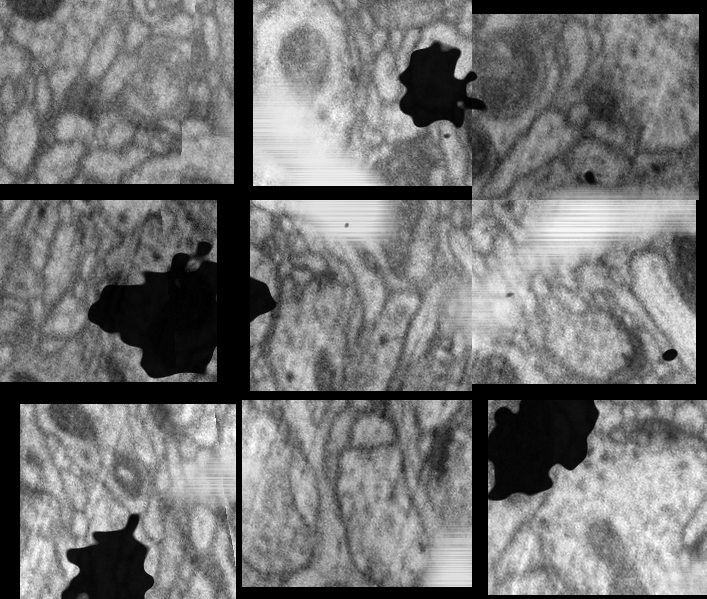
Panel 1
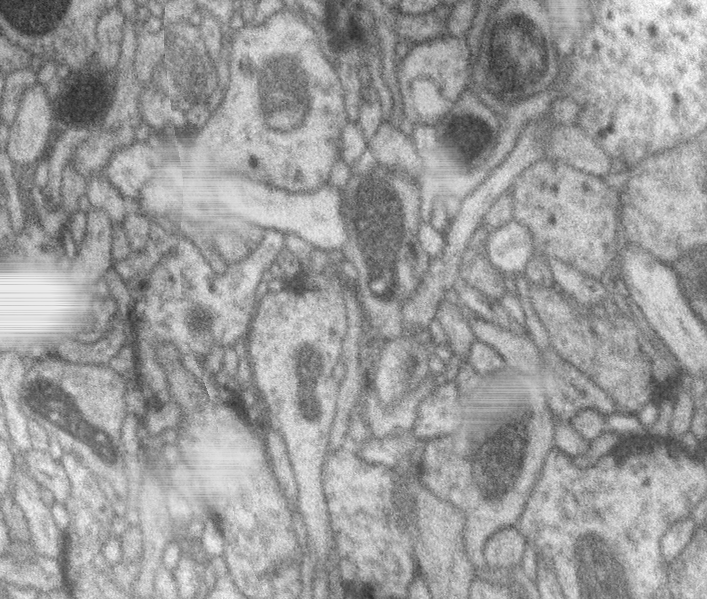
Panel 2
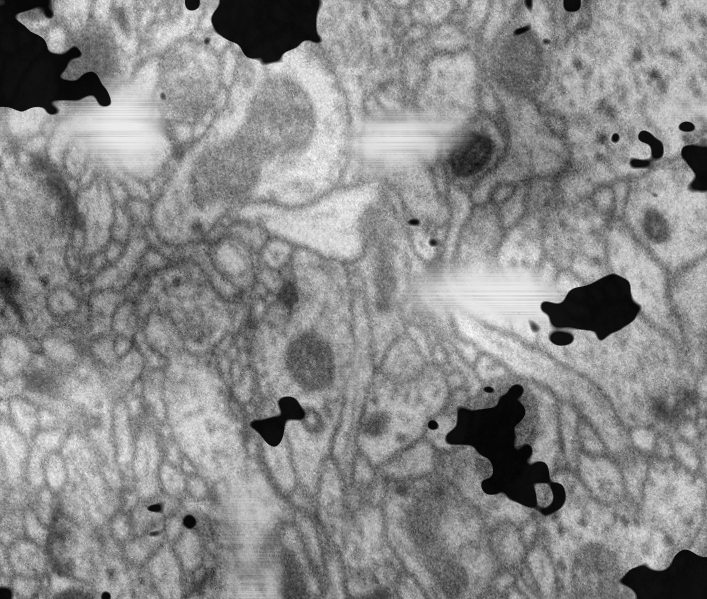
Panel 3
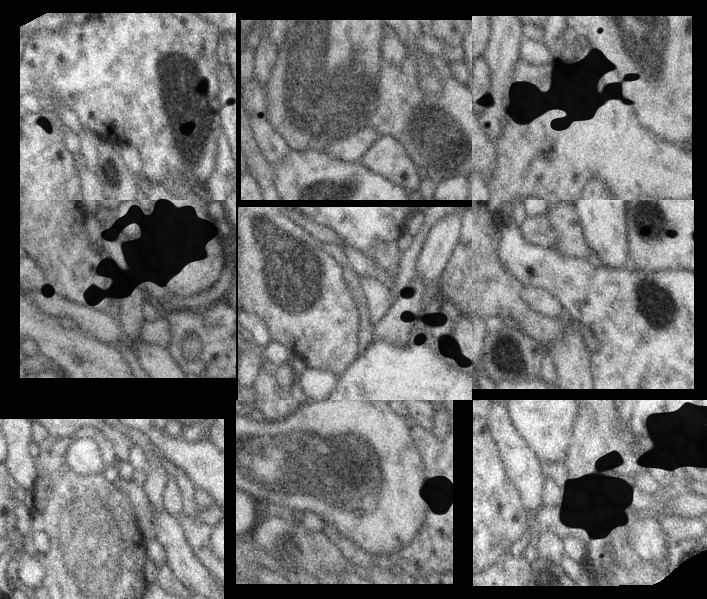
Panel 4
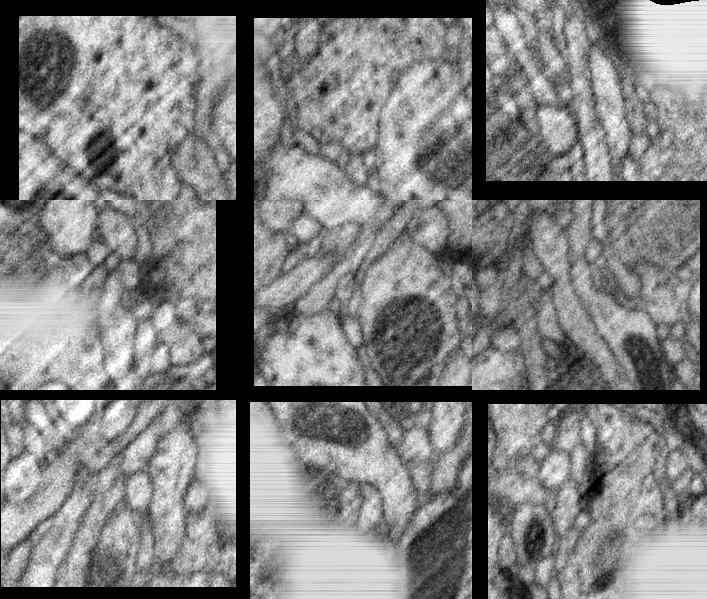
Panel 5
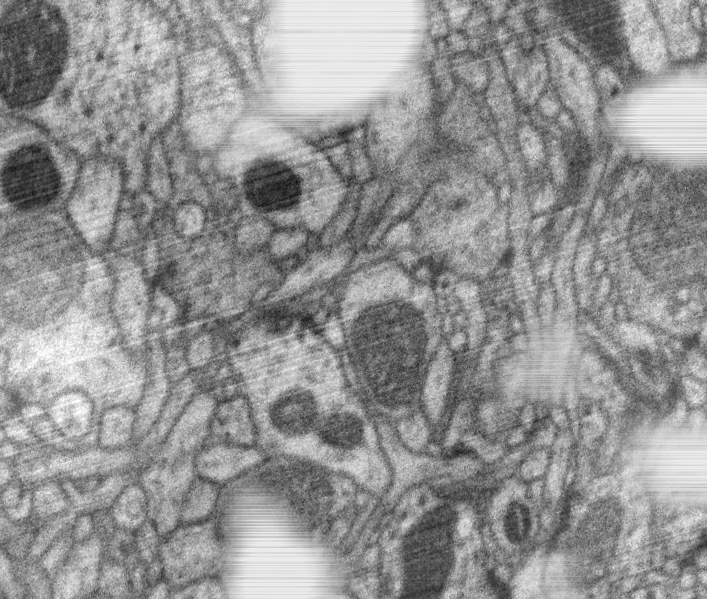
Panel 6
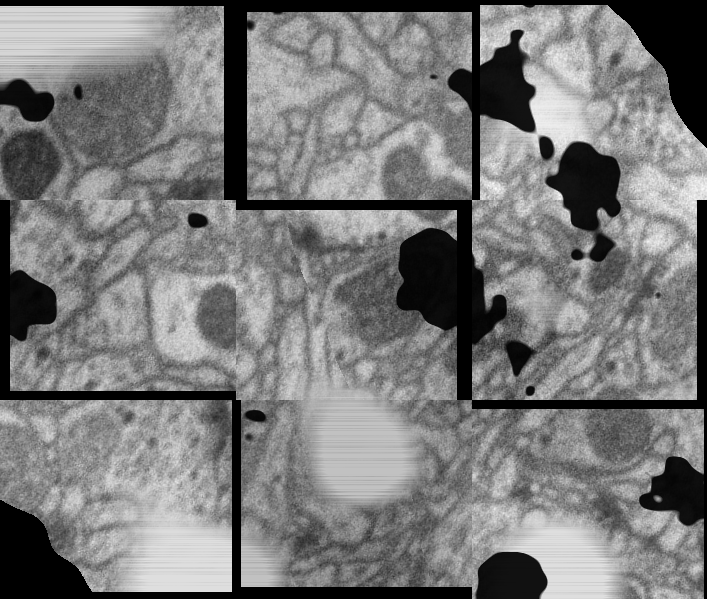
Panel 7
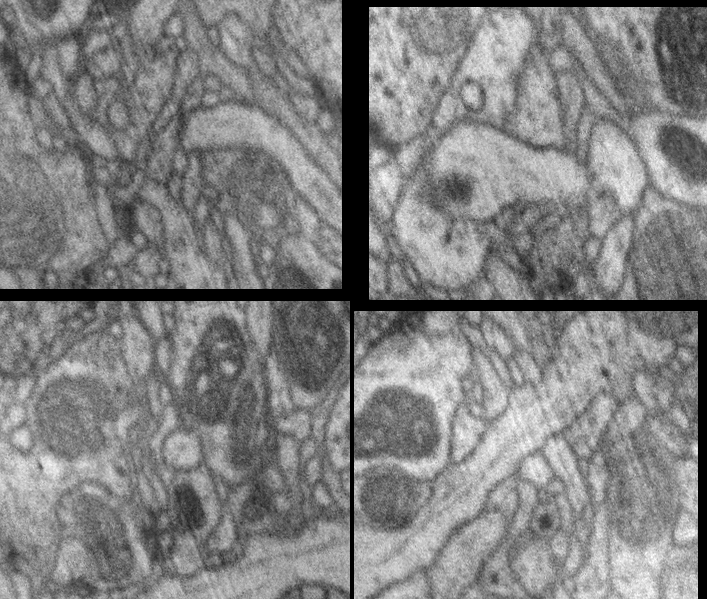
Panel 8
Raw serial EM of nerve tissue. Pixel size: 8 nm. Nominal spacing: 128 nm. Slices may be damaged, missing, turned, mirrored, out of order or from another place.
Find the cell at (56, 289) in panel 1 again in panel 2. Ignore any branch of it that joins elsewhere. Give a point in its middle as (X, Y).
(93, 259)

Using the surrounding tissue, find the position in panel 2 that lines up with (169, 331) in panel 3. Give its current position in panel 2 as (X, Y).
(172, 344)

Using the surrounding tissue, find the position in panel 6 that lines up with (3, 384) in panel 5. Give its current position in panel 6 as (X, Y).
(24, 394)

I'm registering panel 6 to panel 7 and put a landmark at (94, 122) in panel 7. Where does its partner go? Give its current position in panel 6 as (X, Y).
(39, 238)

